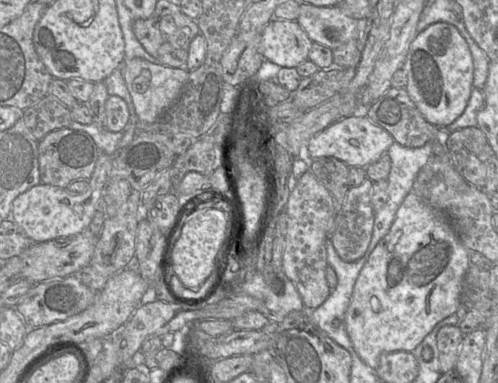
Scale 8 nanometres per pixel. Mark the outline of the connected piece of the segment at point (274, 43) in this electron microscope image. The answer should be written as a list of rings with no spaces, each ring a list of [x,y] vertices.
[[[273,18],[261,31],[263,59],[279,67],[295,67],[309,60],[313,41],[294,20]]]

